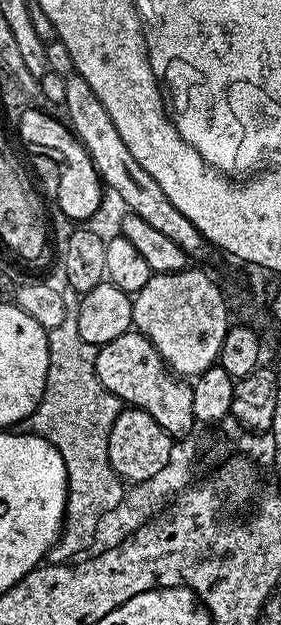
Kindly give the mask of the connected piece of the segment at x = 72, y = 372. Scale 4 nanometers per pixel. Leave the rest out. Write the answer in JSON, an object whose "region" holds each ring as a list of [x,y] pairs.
{"region":[[[67,294],[66,316],[56,328],[48,331],[48,373],[44,393],[36,405],[36,409],[28,420],[29,430],[33,434],[44,437],[64,457],[66,470],[66,517],[62,521],[62,533],[49,553],[51,564],[69,564],[77,560],[96,537],[96,527],[100,519],[112,509],[116,509],[123,500],[124,481],[112,469],[108,457],[108,433],[112,433],[112,425],[116,425],[116,417],[124,409],[121,399],[118,399],[100,383],[96,373],[96,359],[99,348],[93,347],[84,337],[80,337],[78,328],[79,296]]]}

